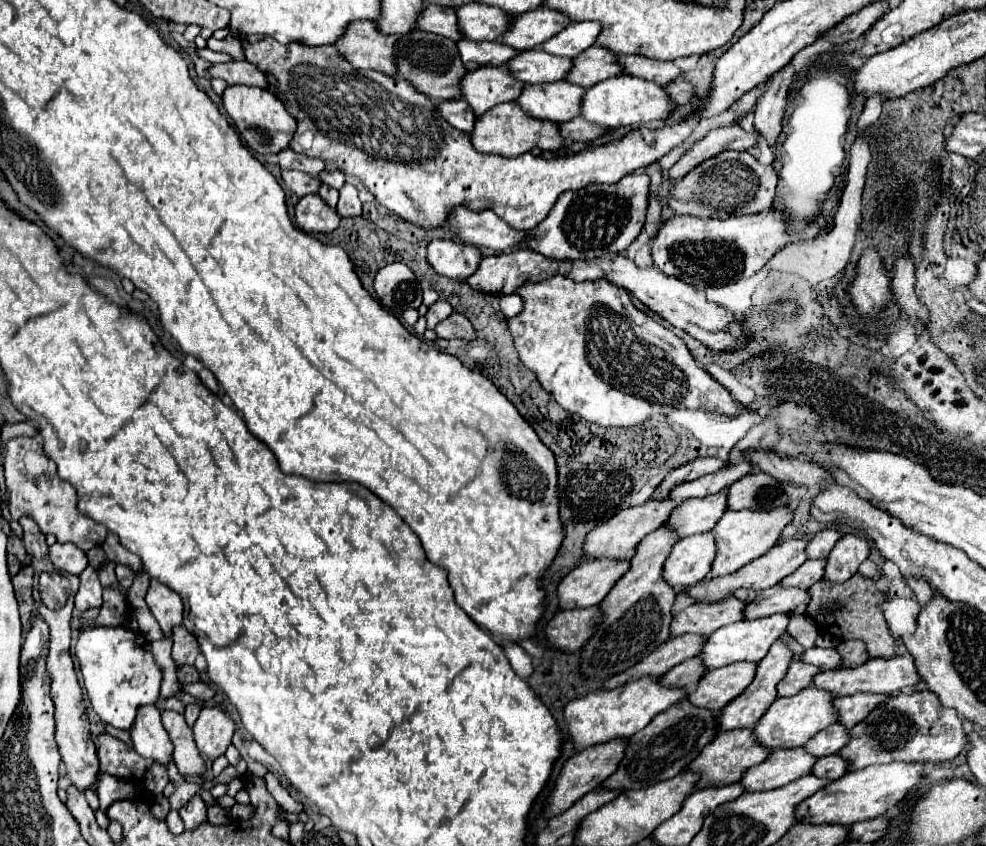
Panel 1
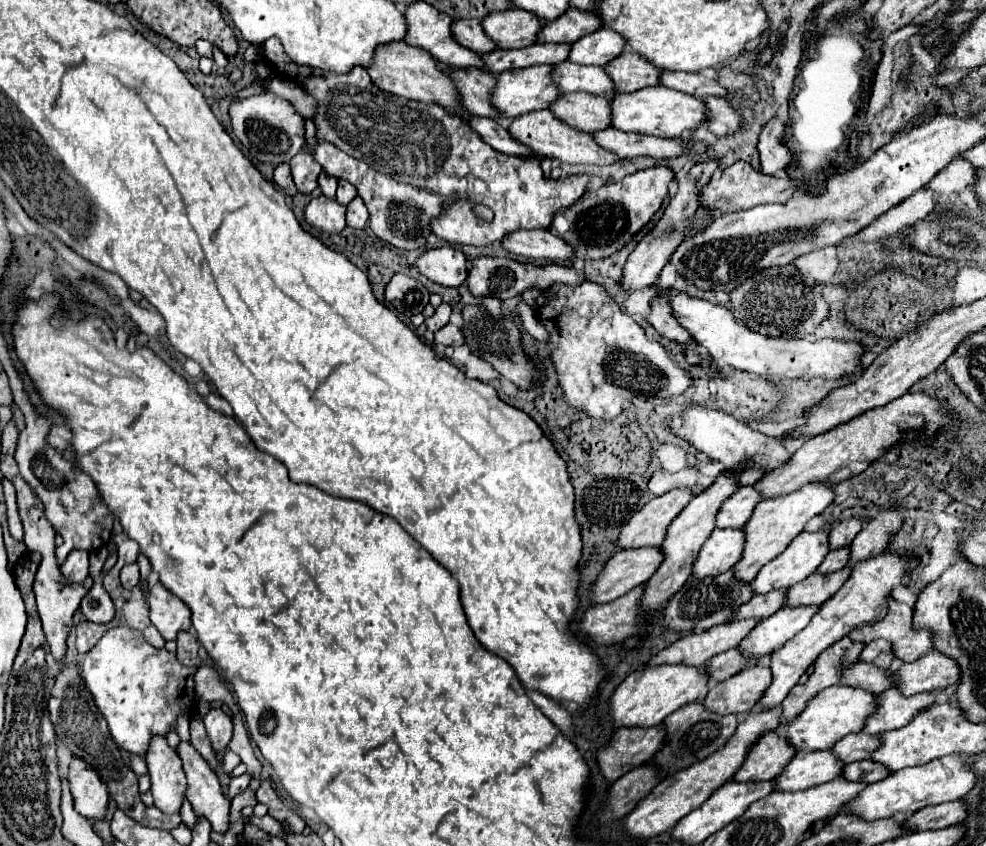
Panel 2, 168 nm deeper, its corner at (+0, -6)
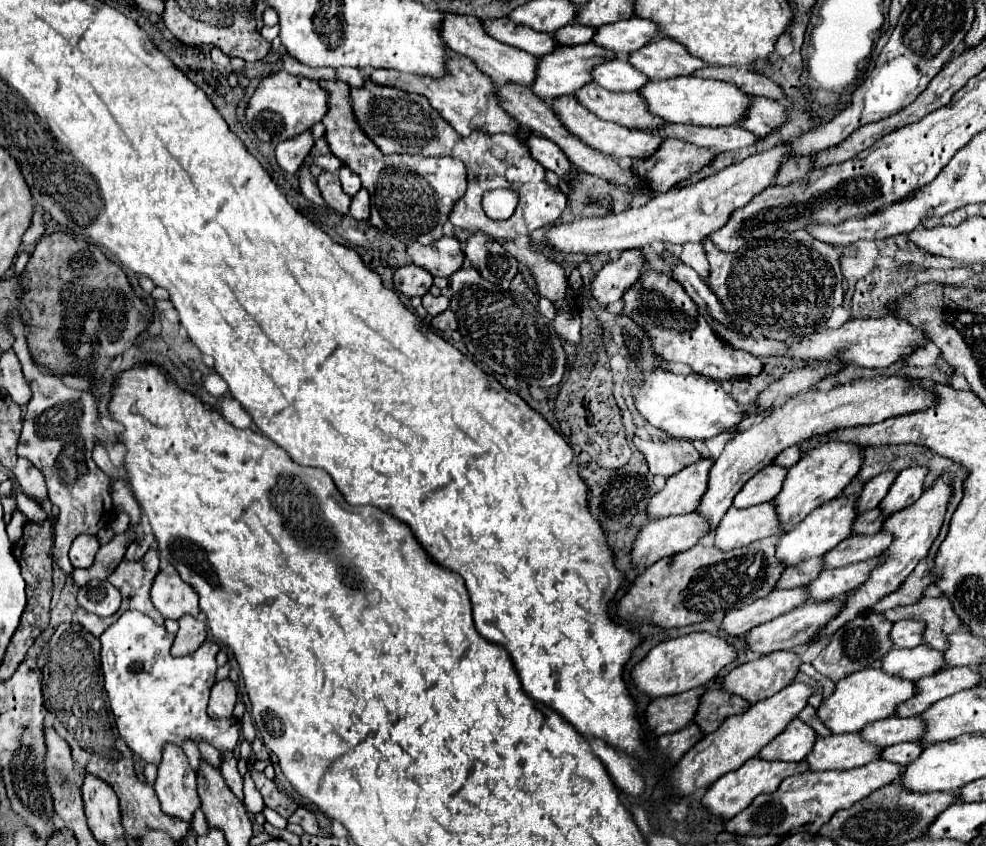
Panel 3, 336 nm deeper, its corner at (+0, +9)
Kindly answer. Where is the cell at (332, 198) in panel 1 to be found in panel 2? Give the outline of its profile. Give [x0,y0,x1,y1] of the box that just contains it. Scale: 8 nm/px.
[318,172,338,198]

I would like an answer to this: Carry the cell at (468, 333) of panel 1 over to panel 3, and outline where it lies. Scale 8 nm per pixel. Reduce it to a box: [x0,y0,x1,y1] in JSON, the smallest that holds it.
[432,309,456,331]

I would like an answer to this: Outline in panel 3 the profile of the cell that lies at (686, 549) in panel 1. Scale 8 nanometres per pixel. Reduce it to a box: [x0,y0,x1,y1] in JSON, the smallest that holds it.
[716,501,784,551]

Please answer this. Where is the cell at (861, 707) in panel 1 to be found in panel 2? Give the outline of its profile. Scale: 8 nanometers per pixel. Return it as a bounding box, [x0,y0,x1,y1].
[862,690,934,734]

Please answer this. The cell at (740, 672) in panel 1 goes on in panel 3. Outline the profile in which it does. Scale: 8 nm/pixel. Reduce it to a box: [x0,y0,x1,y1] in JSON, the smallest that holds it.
[724,651,802,703]

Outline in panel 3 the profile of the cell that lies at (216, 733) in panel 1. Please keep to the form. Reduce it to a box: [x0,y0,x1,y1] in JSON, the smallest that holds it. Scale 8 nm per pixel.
[208,679,238,719]

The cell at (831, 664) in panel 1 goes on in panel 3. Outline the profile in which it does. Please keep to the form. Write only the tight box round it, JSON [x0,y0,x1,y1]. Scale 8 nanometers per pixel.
[882,645,946,681]

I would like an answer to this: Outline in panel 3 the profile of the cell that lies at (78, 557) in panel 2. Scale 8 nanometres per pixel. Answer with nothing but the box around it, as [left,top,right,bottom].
[70,535,100,569]

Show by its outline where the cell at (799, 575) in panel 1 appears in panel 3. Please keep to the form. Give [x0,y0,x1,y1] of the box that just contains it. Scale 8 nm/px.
[854,507,888,535]

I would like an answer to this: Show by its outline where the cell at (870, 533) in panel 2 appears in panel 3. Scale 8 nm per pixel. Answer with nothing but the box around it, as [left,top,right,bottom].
[880,465,928,513]

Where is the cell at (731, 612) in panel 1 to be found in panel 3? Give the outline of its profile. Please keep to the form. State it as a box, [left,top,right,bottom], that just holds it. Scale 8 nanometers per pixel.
[778,557,824,589]

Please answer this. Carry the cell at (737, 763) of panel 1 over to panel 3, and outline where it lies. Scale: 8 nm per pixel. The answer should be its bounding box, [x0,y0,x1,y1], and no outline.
[760,719,814,761]

